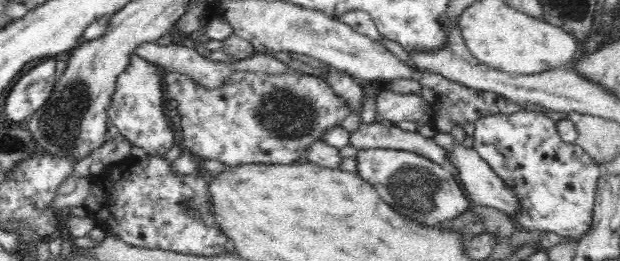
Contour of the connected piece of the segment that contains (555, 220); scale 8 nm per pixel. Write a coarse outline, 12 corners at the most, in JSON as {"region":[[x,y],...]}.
{"region":[[545,113],[475,120],[525,230],[579,240],[600,166]]}

